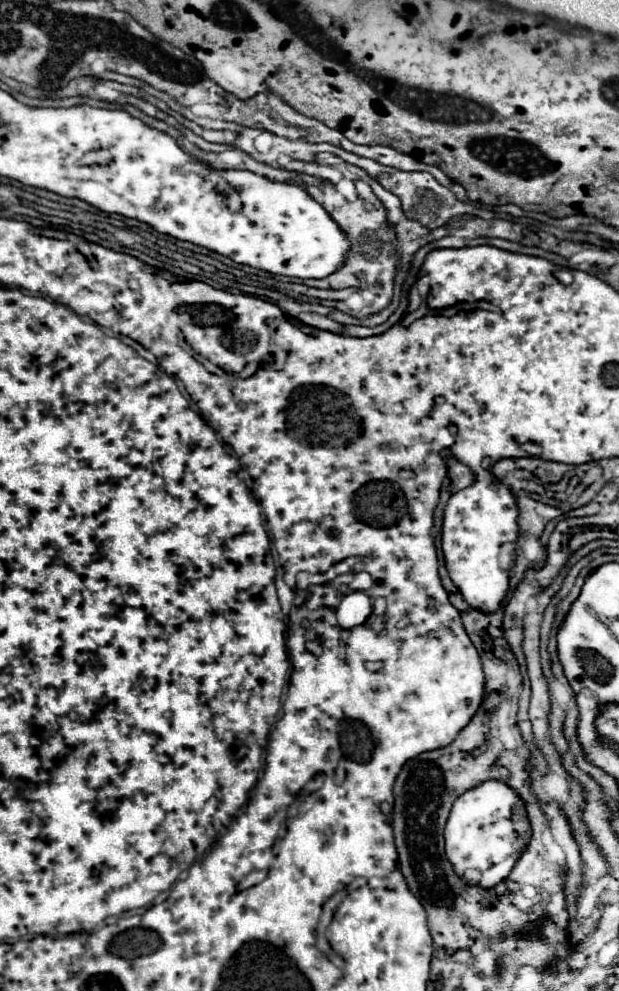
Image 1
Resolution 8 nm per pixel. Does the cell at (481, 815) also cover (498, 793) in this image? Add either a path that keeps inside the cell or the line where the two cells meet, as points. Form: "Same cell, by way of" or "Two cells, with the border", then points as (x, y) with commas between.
Same cell, by way of (491, 804)

